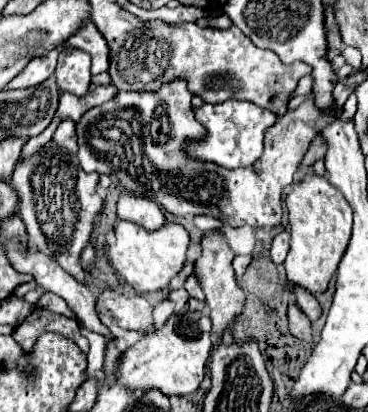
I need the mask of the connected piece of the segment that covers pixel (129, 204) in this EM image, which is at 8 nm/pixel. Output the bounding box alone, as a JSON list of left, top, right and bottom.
[117,196,165,232]

